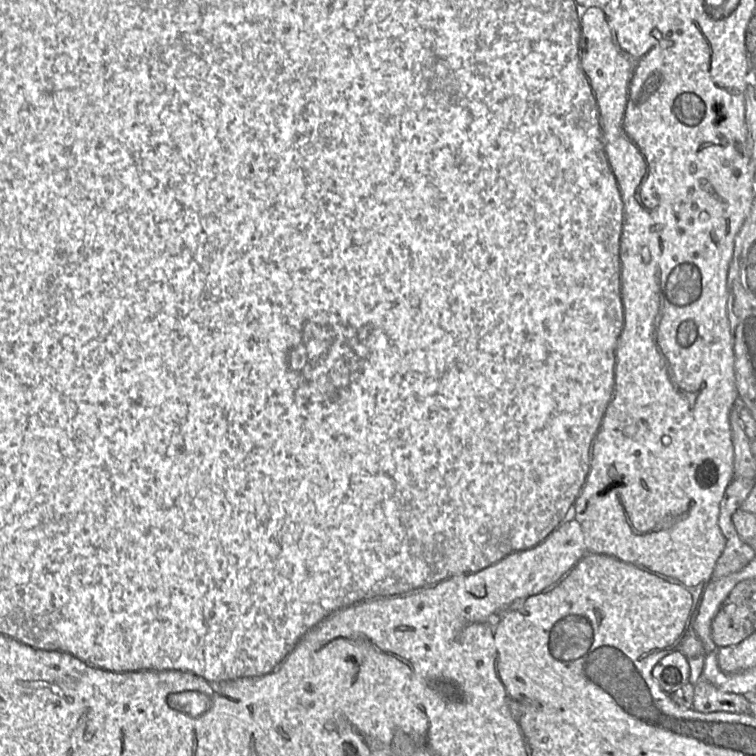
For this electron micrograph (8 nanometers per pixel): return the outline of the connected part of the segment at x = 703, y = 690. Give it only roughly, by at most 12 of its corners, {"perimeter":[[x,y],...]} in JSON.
{"perimeter":[[703,677],[694,685],[692,709],[746,713],[745,695],[723,692]]}

